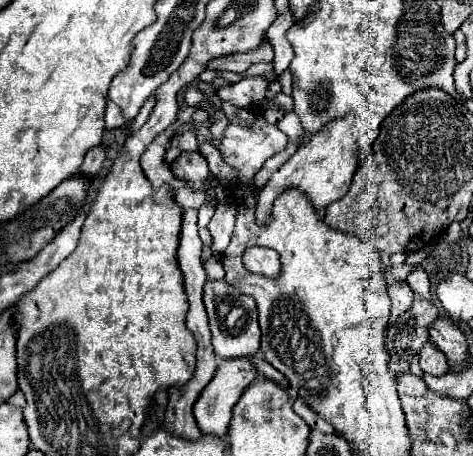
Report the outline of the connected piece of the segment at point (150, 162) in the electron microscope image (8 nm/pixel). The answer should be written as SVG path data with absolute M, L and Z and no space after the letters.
M186 107L180 109L180 111L178 111L178 119L176 119L168 129L164 129L164 131L148 145L146 153L142 155L142 159L140 159L142 169L144 169L144 173L146 173L146 177L150 179L150 183L152 183L154 189L158 189L162 183L172 185L172 188L175 190L186 186L184 180L174 177L172 171L166 167L164 155L166 155L166 145L168 145L168 141L172 139L172 135L176 133L176 129L182 127L182 125L186 125L190 119L192 119L192 113L188 113Z

